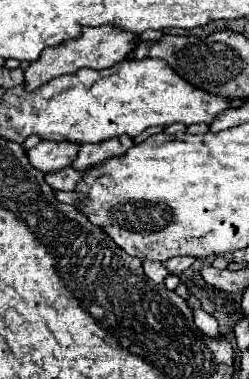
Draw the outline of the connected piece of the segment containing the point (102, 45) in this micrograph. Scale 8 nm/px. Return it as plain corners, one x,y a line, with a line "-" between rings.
102,25
98,29
84,29
76,41
66,41
64,45
58,45
54,49
46,49
46,53
42,53
42,57
26,69
26,73
24,73
26,89
36,91
38,87
46,85
48,81
52,81
60,75
76,73
82,67
90,67
90,69
112,67
114,63
120,63
122,59
126,59
128,53
136,47
136,43
138,43
138,35
124,31
116,25

